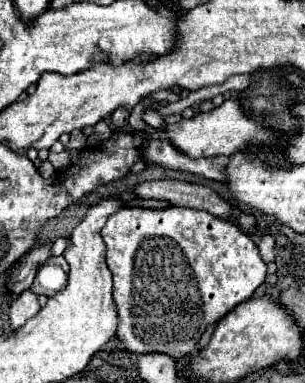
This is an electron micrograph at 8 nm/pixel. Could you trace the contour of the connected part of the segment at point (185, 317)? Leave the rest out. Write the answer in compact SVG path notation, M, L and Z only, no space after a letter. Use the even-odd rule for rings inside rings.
M122 208L120 212L112 214L106 222L106 226L102 228L102 238L106 242L106 262L108 268L112 272L114 278L114 302L118 306L118 316L120 316L120 326L118 326L118 338L122 340L122 346L130 352L136 354L146 354L146 352L162 352L162 354L170 354L174 358L184 358L190 354L190 344L196 342L200 338L200 334L206 330L206 326L210 322L220 320L222 316L226 316L234 306L238 306L240 302L248 300L254 290L264 282L266 278L266 264L262 262L260 254L258 254L258 246L252 242L252 238L248 234L244 234L236 224L216 218L212 214L206 214L202 210L194 210L194 208L164 208L164 210L150 210L150 208Z

